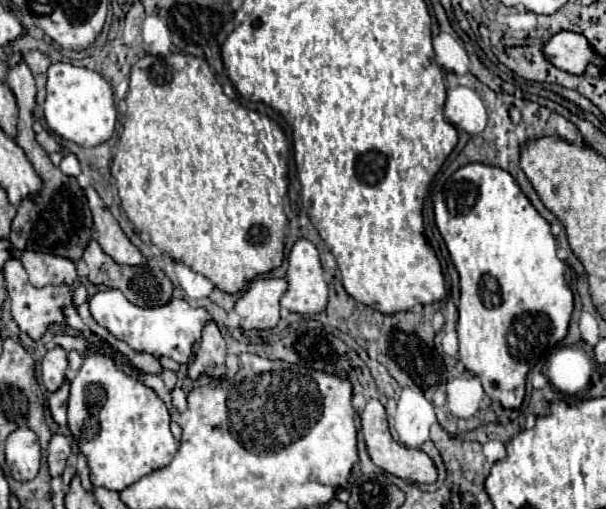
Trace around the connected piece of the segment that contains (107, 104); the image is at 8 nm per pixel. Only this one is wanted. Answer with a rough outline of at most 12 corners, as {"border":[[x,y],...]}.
{"border":[[56,62],[44,118],[78,146],[114,134],[110,84],[94,70]]}

